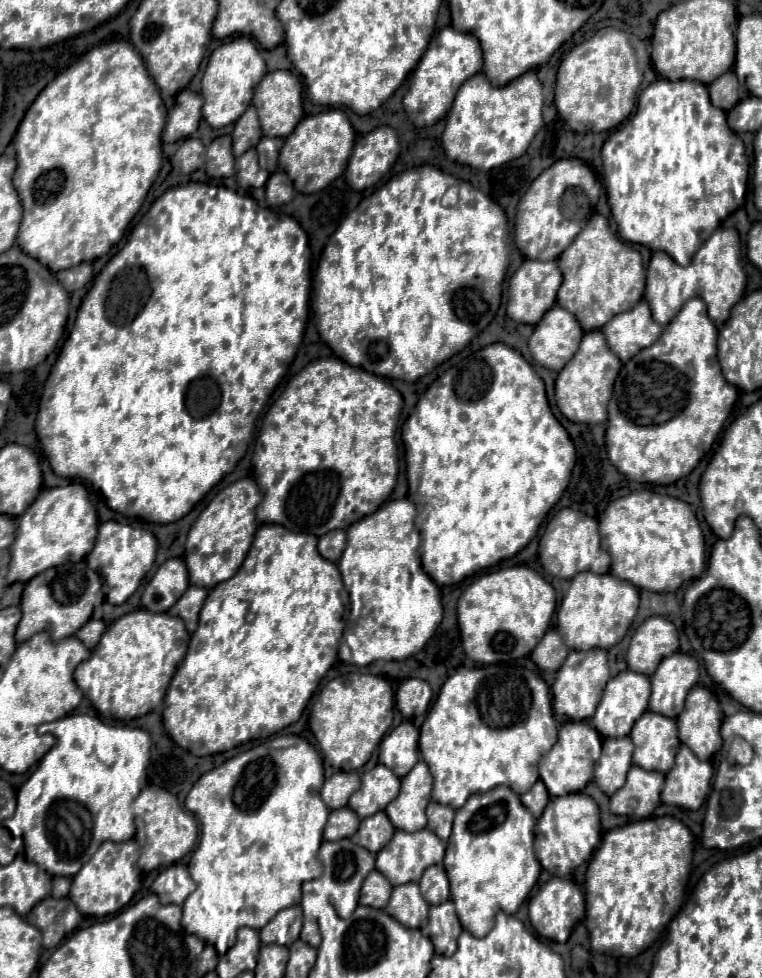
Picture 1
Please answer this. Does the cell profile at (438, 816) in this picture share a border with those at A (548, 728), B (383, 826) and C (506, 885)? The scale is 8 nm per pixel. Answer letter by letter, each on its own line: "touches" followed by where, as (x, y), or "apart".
A: touches (443, 804)
B: apart
C: touches (452, 826)

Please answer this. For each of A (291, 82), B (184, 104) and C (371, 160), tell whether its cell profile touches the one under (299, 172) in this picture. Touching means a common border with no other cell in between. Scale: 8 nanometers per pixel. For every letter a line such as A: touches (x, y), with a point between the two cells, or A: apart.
A: touches (295, 126)
B: apart
C: touches (348, 155)

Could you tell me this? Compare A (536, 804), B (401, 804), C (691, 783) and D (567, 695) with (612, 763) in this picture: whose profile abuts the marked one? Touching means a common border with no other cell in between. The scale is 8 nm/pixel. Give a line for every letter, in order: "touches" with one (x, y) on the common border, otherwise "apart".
A: apart
B: apart
C: apart
D: apart

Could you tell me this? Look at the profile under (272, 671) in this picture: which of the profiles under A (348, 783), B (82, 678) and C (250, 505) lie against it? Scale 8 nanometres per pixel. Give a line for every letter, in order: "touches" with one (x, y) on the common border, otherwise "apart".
A: apart
B: touches (176, 669)
C: touches (241, 562)

